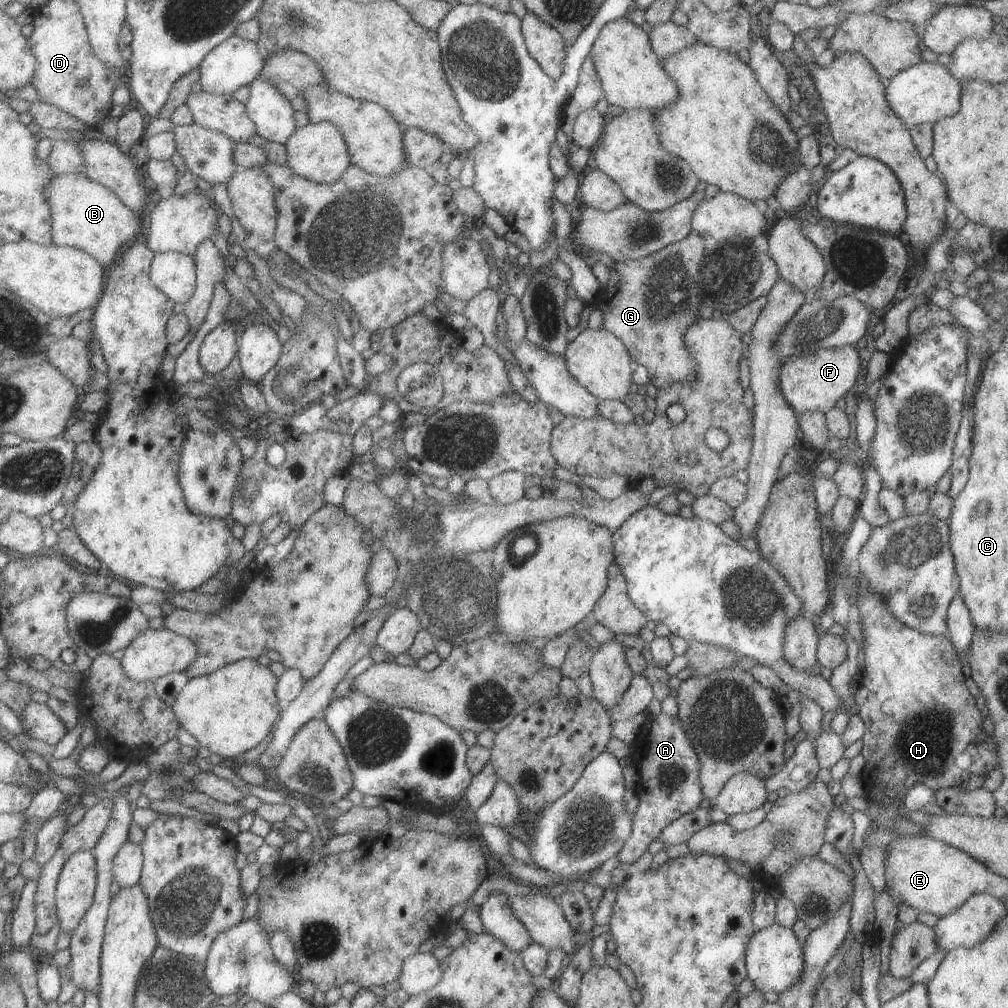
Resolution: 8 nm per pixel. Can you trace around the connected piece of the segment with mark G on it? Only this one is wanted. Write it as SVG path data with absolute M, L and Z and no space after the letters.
M690 231L684 240L640 260L616 263L609 281L596 295L595 307L603 312L602 326L624 342L635 366L646 367L657 389L696 378L697 364L684 344L684 332L696 318L717 315L709 305L700 304L704 244L701 234Z

